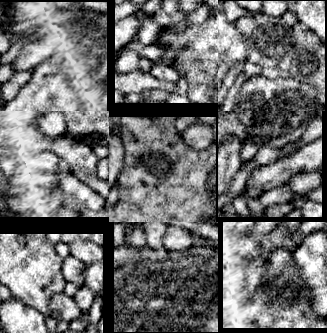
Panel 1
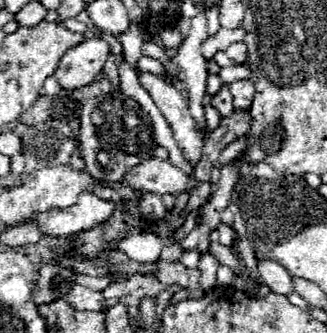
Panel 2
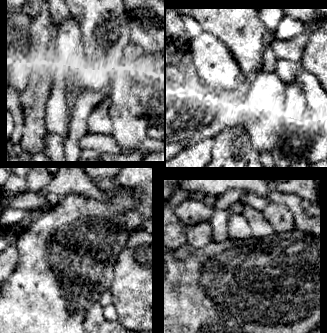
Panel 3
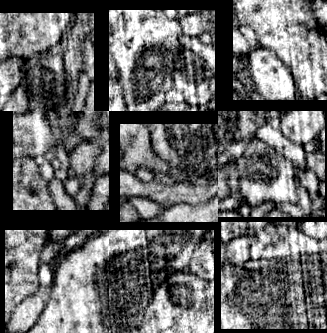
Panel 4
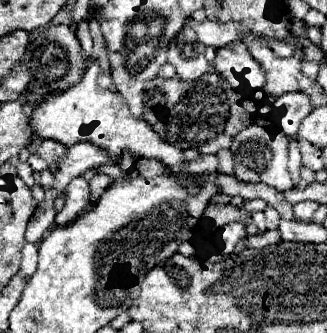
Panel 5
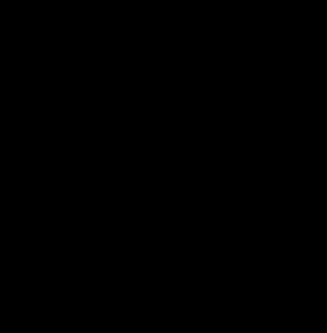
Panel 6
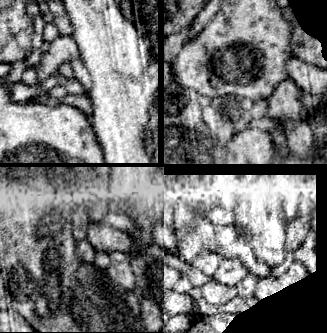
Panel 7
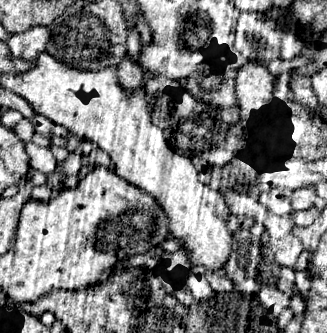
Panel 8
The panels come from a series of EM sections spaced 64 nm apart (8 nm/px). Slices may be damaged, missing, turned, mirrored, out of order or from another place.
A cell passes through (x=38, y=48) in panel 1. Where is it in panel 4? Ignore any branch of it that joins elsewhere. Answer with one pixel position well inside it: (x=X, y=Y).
(x=29, y=311)

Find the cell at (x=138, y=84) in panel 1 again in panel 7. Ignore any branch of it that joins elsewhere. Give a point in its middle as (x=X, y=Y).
(x=195, y=234)

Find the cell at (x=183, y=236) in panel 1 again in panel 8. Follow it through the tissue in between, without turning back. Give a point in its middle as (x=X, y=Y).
(x=286, y=250)

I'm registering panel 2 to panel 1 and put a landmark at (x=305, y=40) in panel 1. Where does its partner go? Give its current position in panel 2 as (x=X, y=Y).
(x=39, y=111)

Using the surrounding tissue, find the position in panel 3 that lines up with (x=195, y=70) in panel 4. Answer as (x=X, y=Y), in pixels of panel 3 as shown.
(x=153, y=22)

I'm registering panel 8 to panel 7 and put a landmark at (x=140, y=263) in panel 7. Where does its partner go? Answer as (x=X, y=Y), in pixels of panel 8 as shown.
(x=229, y=256)

